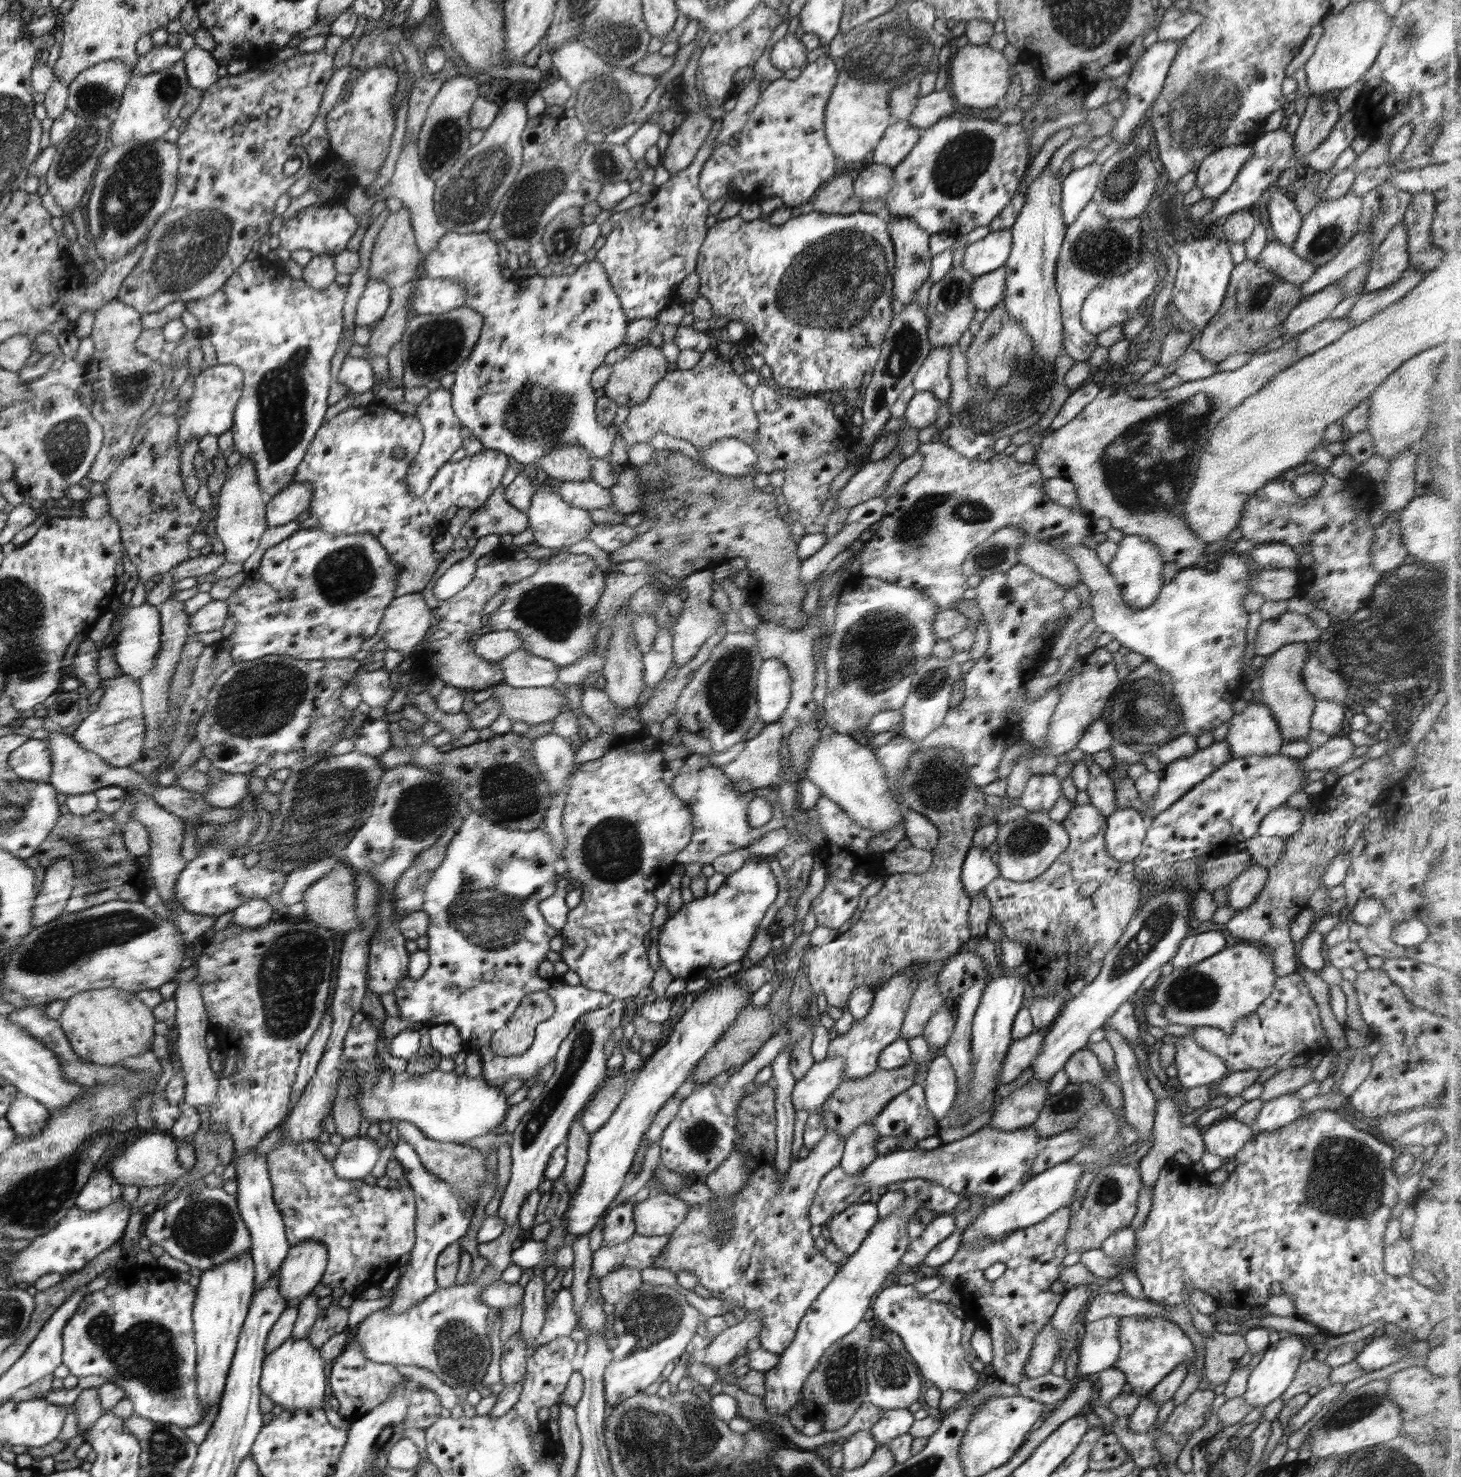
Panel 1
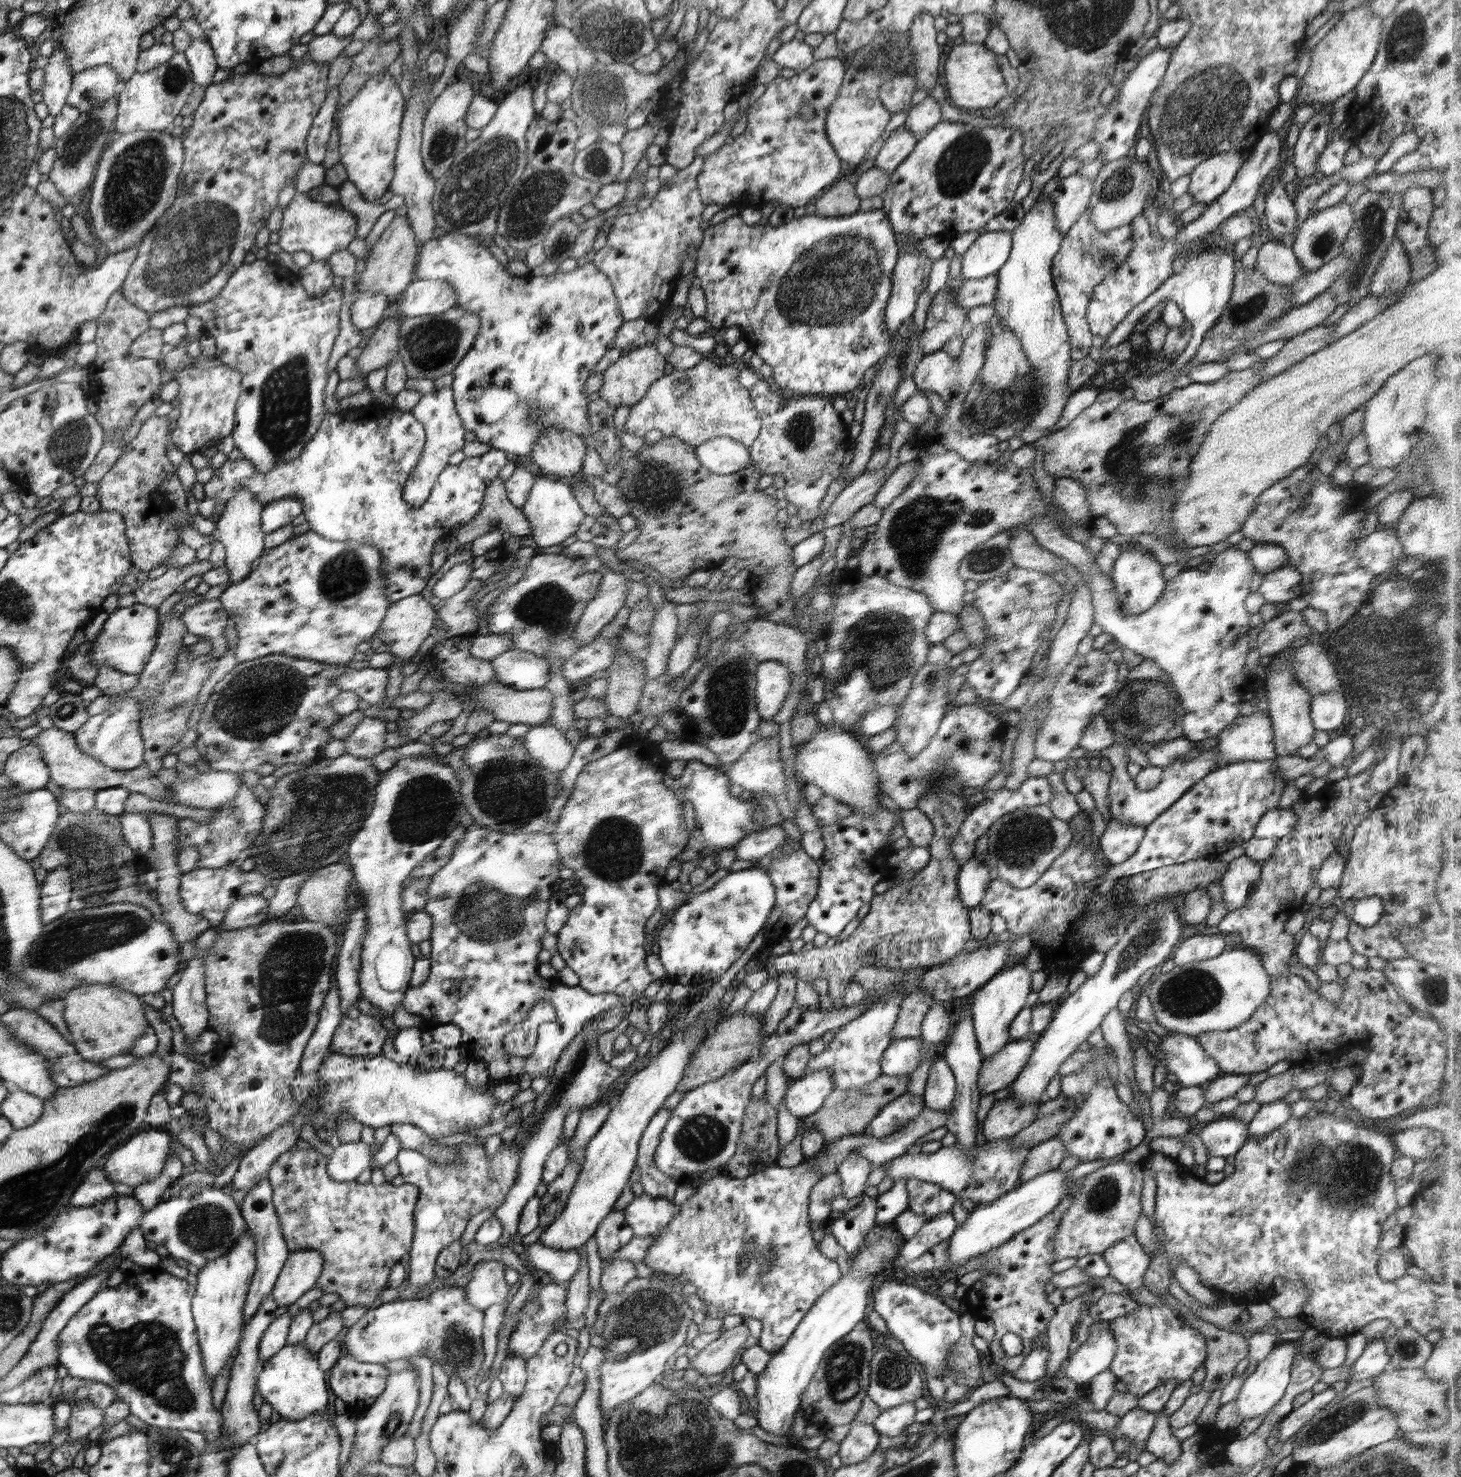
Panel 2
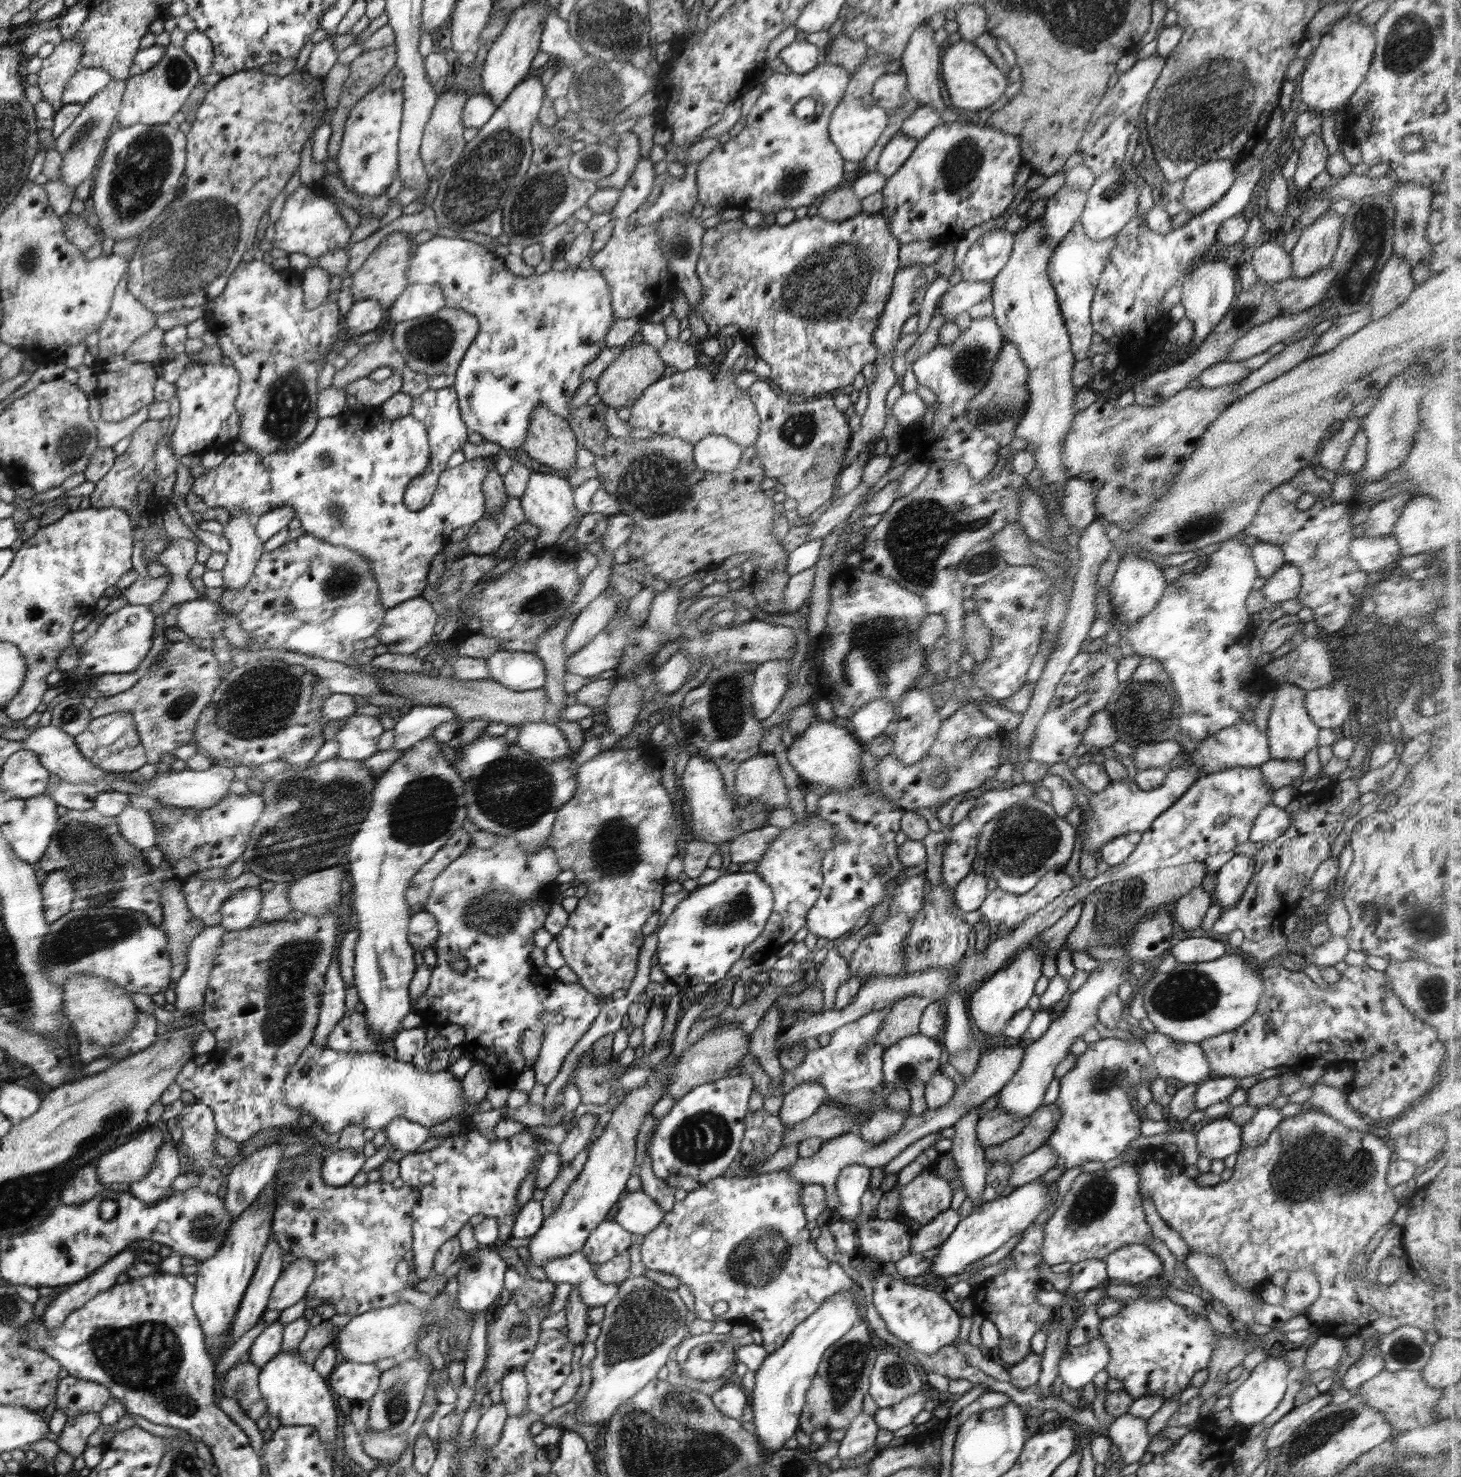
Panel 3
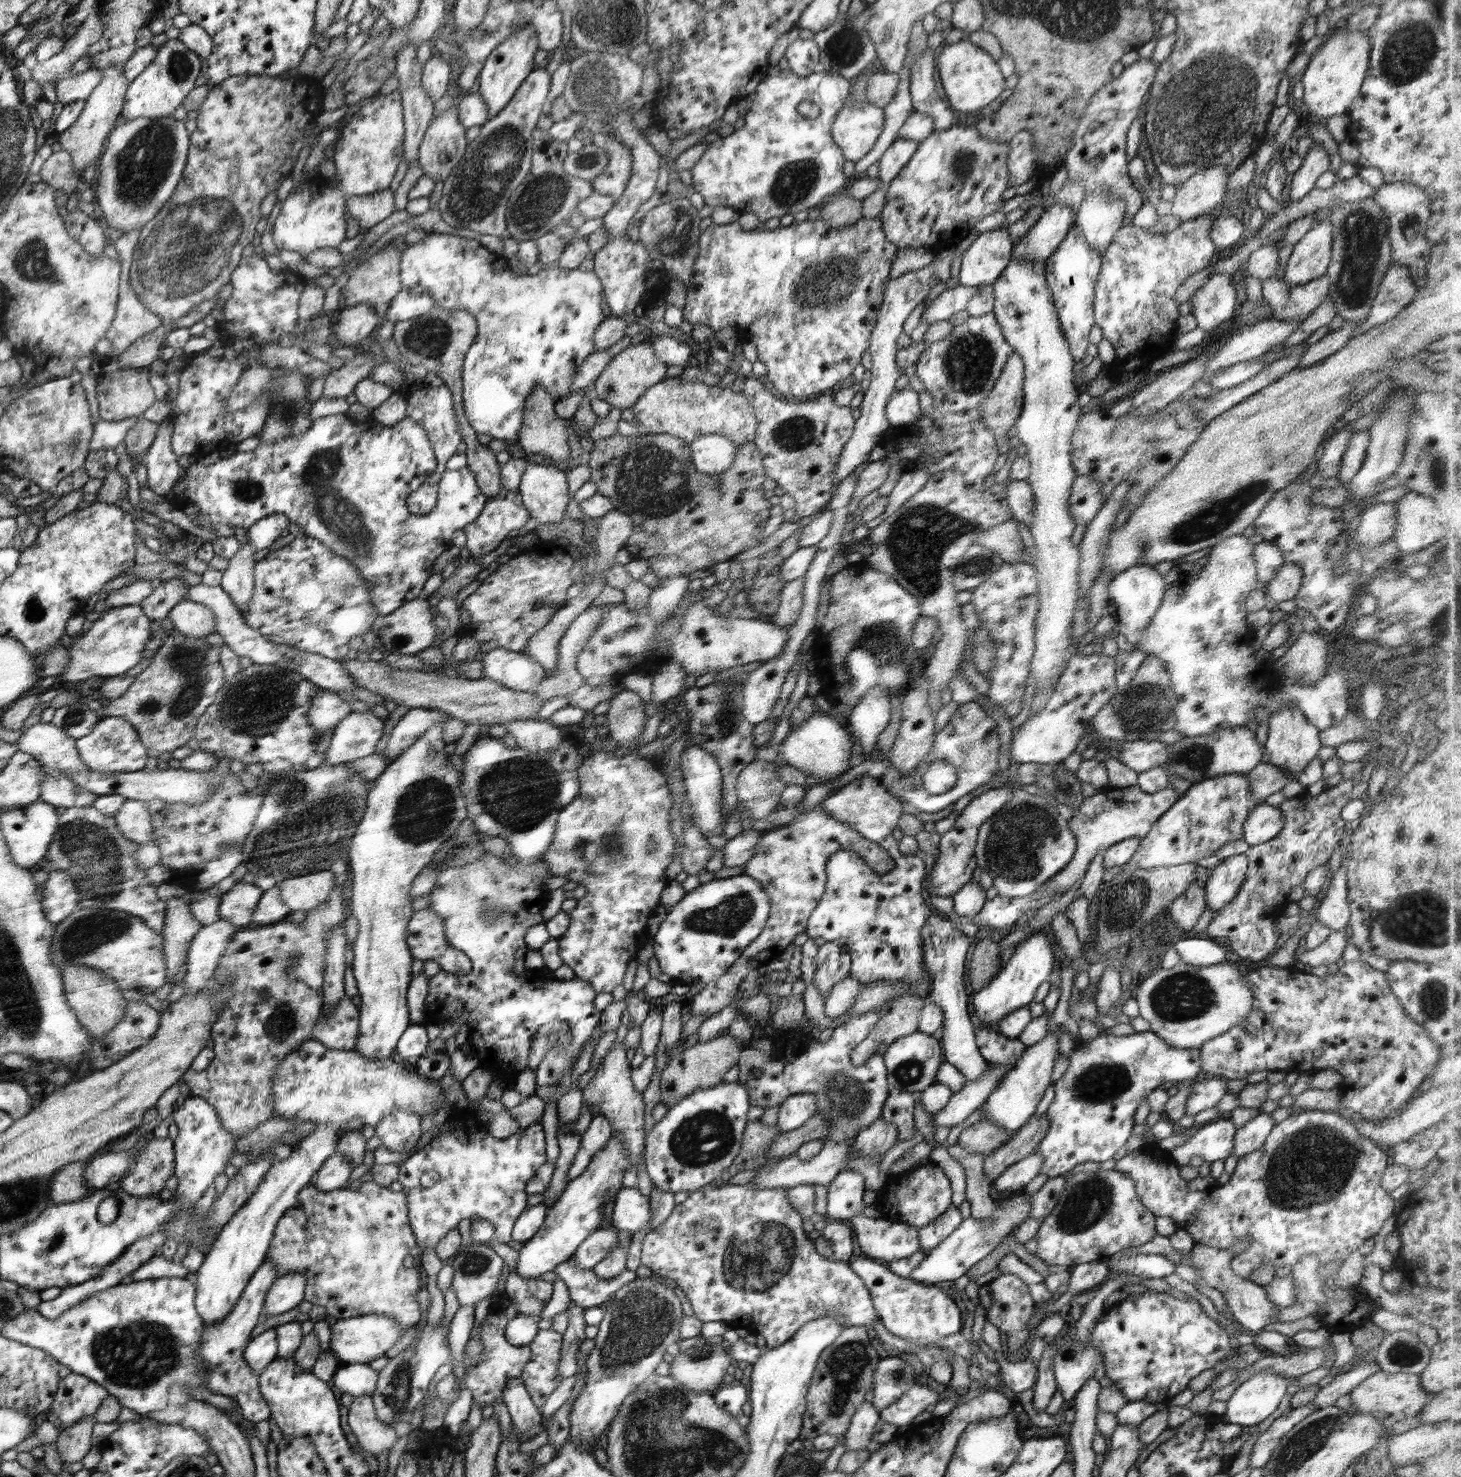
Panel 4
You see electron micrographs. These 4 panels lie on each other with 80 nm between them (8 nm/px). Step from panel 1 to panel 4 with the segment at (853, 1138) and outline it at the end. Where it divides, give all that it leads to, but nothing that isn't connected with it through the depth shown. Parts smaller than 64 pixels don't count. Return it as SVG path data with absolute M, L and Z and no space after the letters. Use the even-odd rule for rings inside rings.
M844 1170L827 1187L828 1205L826 1213L830 1220L845 1222L855 1214L868 1214L863 1201L866 1192L864 1175L856 1170Z

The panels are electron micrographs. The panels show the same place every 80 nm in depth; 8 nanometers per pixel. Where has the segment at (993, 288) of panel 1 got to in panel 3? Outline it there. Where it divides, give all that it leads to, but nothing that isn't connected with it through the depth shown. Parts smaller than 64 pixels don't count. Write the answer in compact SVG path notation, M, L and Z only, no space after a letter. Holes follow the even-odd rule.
M961 279L941 297L936 311L950 320L956 314L966 312L975 304L991 298L991 292L992 283L990 281L968 282L966 279Z

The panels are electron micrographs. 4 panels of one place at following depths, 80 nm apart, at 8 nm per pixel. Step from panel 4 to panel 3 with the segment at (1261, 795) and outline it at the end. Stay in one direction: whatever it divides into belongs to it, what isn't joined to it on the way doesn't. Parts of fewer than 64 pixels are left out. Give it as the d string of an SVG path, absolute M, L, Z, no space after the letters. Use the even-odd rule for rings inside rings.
M1270 759L1261 764L1260 770L1268 788L1279 788L1293 784L1294 780L1302 776L1305 764L1302 761Z

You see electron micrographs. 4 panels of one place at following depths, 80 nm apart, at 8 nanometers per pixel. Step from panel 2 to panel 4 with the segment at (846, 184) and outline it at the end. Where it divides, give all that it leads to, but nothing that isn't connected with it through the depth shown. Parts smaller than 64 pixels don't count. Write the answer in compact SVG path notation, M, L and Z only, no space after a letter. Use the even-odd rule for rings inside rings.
M846 192L830 199L820 208L822 213L820 218L833 229L847 227L863 217L862 201L848 196Z

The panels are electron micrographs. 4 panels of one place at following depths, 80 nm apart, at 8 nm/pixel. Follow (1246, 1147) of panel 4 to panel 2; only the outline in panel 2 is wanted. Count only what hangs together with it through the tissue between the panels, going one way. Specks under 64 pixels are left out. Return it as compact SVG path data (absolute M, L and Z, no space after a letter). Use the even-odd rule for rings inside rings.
M1282 1099L1270 1104L1264 1104L1258 1109L1256 1116L1247 1124L1249 1138L1265 1135L1282 1126L1293 1115L1290 1113L1290 1105Z

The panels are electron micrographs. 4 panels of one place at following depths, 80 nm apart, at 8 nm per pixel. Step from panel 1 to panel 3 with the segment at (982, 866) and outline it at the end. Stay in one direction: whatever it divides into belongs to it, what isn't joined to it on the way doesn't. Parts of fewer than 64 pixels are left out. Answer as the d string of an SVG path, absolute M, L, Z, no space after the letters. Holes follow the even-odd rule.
M974 869L953 888L955 906L960 913L978 910L987 894L988 879L985 873L978 873Z

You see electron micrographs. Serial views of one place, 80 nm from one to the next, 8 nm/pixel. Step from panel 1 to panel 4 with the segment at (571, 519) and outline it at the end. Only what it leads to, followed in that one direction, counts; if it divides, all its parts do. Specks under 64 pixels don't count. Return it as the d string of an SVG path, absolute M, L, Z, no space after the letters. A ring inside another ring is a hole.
M527 464L518 492L538 524L561 522L566 518L570 492L566 474L556 466Z

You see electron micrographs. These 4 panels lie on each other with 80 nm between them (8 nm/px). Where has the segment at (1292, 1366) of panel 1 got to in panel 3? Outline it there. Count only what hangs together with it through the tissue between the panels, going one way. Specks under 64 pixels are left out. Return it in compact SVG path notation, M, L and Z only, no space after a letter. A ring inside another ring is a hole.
M1269 1355L1266 1360L1252 1369L1251 1375L1231 1394L1229 1409L1238 1425L1250 1427L1252 1424L1258 1424L1280 1404L1287 1389L1287 1376L1290 1369L1289 1362L1282 1355Z

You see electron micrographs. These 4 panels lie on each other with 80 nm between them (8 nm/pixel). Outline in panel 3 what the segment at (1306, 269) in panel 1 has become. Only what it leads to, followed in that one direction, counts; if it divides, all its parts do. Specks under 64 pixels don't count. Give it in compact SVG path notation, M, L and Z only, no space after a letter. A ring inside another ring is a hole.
M1265 236L1256 244L1251 263L1260 281L1280 282L1293 276L1291 254L1271 236Z

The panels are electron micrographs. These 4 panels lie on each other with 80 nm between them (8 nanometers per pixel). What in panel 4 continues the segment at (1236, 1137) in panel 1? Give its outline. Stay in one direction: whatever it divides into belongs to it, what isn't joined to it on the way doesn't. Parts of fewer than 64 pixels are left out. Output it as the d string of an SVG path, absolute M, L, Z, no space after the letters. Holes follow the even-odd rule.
M1217 1118L1192 1130L1192 1137L1169 1152L1178 1167L1189 1165L1193 1156L1216 1162L1232 1155L1237 1126L1230 1119Z

